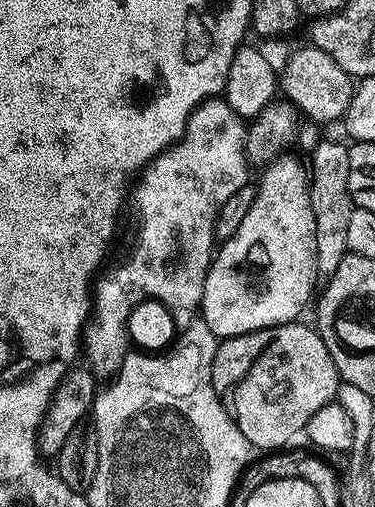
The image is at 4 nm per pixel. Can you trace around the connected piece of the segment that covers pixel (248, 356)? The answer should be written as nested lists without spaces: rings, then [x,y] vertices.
[[[302,321],[286,322],[283,326],[270,326],[254,330],[241,336],[222,339],[215,347],[211,379],[213,388],[223,399],[223,405],[231,411],[237,428],[249,440],[252,447],[263,452],[275,452],[290,440],[294,434],[302,435],[307,429],[313,412],[321,412],[325,404],[336,401],[341,379],[314,325],[302,326]]]

